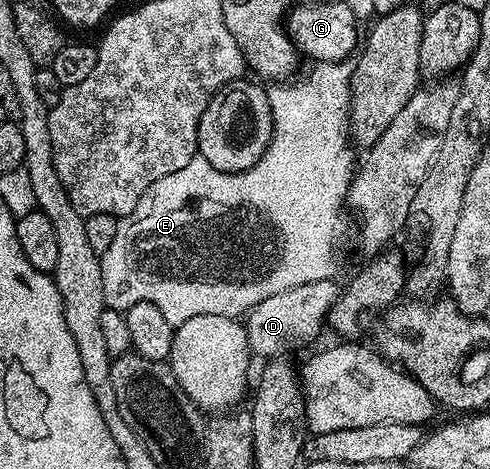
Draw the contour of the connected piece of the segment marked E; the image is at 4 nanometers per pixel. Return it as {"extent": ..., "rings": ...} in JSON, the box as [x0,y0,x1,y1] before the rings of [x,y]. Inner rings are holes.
{"extent":[101,62,355,325],"rings":[[[348,62],[340,63],[317,63],[313,68],[300,77],[294,78],[292,81],[277,81],[268,88],[269,100],[271,101],[271,113],[273,114],[273,136],[269,142],[269,148],[263,153],[263,157],[251,169],[246,171],[220,171],[211,166],[206,159],[195,158],[187,161],[187,165],[183,165],[183,169],[179,169],[175,173],[171,173],[167,177],[159,177],[159,181],[155,181],[155,185],[151,185],[151,189],[147,189],[147,193],[143,193],[143,197],[139,197],[139,201],[135,205],[135,209],[131,209],[129,215],[124,216],[118,222],[117,232],[115,233],[115,241],[111,241],[111,249],[107,249],[107,253],[101,256],[101,272],[103,273],[103,297],[108,310],[125,312],[131,305],[139,305],[139,301],[151,301],[151,305],[159,305],[159,309],[163,309],[163,313],[167,317],[167,321],[171,321],[175,325],[183,321],[191,321],[191,317],[199,317],[200,315],[210,315],[211,317],[227,317],[228,319],[237,319],[242,313],[247,313],[255,305],[259,305],[259,301],[267,301],[267,297],[275,297],[275,293],[283,293],[284,291],[292,292],[293,288],[310,283],[311,281],[323,281],[324,279],[334,278],[337,271],[337,250],[341,247],[341,242],[345,239],[349,227],[351,231],[351,219],[347,214],[347,200],[351,195],[351,188],[355,178],[355,159],[353,163],[353,151],[351,146],[351,136],[349,133],[349,78],[353,75],[353,68]]]}

